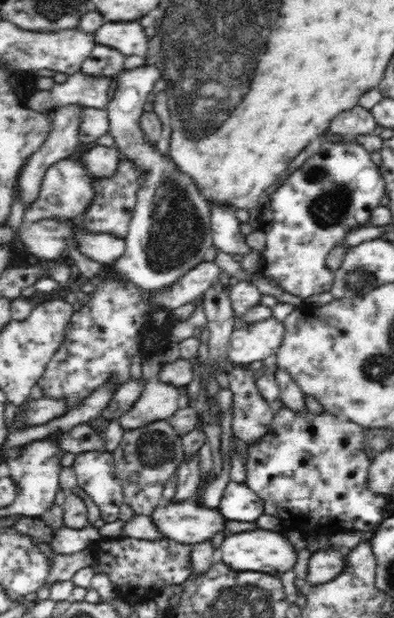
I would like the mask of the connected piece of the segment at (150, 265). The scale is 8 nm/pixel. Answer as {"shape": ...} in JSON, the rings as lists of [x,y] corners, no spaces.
{"shape":[[[145,64],[132,70],[121,70],[116,76],[118,87],[106,111],[110,122],[110,134],[125,159],[133,160],[146,175],[143,189],[136,194],[128,234],[125,238],[123,258],[115,261],[115,270],[131,284],[146,292],[173,286],[186,272],[205,262],[205,253],[214,246],[210,225],[210,205],[198,192],[189,176],[177,169],[173,161],[162,156],[159,150],[145,141],[138,119],[145,112],[147,96],[153,90],[153,82],[161,78],[161,69]]]}

